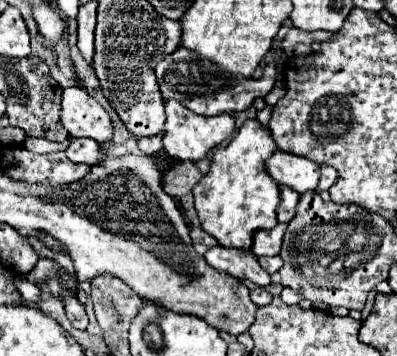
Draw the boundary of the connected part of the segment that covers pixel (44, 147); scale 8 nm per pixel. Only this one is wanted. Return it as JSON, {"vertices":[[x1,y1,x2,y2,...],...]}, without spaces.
{"vertices":[[26,137,22,145,24,145,24,149,34,151,34,153,52,153,52,151,64,151,66,145,68,145,68,141,66,143,54,143,54,141,48,141,48,139]]}

